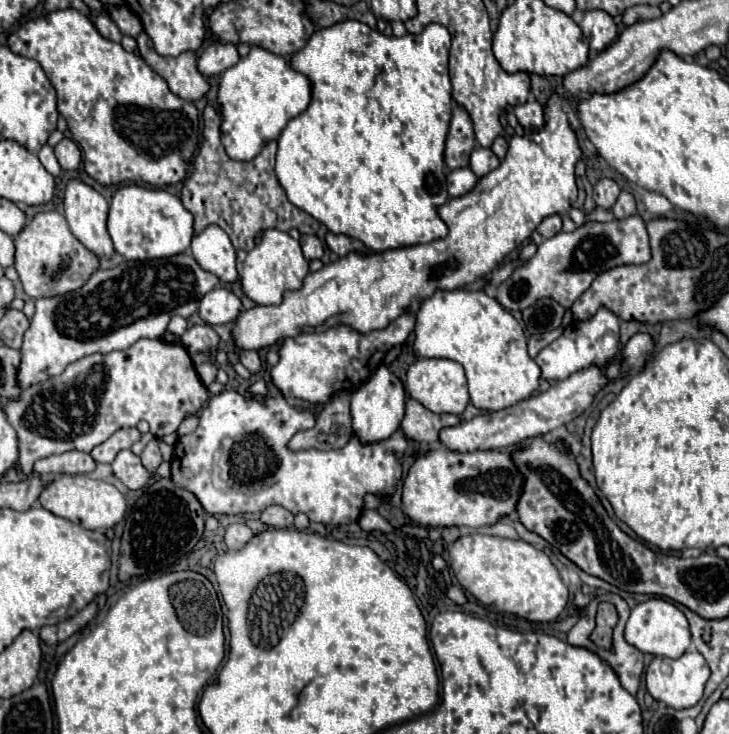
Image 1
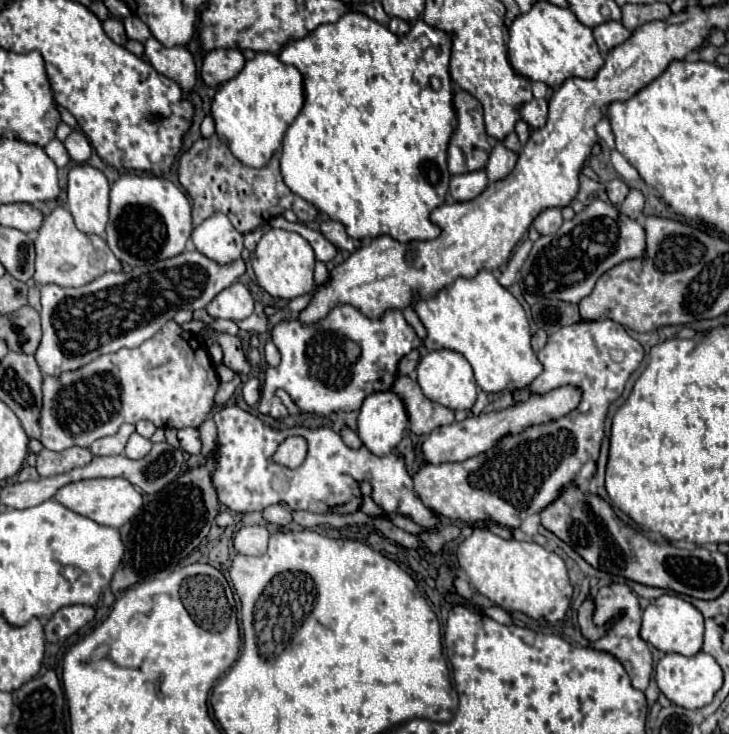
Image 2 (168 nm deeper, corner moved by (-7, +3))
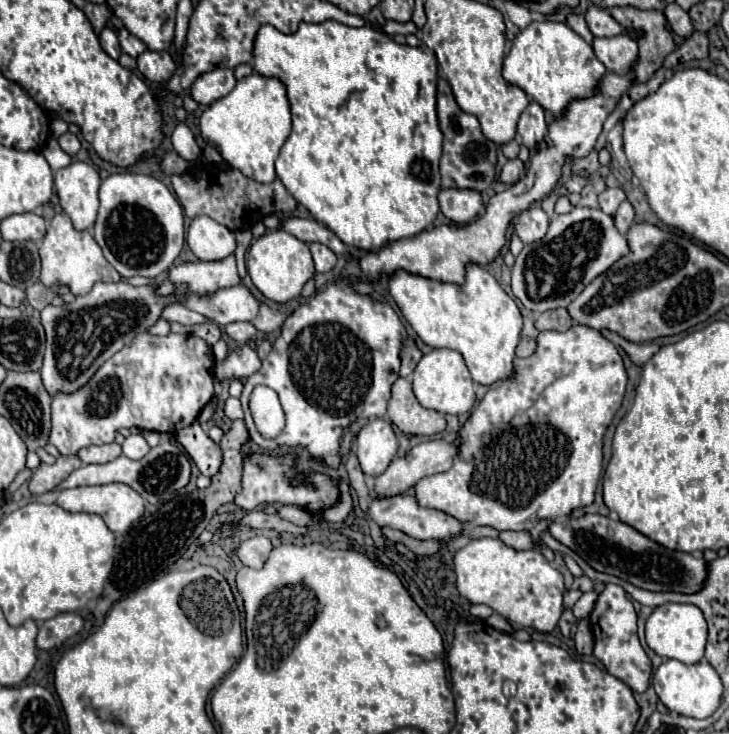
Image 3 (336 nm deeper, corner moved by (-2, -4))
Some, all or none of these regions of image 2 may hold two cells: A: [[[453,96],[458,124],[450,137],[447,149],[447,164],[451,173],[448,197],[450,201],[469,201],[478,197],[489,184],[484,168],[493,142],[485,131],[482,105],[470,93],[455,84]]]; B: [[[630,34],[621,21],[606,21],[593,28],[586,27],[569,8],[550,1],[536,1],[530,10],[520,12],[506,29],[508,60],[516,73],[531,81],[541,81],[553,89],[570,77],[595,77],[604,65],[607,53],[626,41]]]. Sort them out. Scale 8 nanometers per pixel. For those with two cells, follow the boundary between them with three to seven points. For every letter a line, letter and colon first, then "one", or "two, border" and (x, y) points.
A: two, border (483, 168), (467, 172), (451, 176)
B: two, border (592, 28), (595, 43), (604, 56)

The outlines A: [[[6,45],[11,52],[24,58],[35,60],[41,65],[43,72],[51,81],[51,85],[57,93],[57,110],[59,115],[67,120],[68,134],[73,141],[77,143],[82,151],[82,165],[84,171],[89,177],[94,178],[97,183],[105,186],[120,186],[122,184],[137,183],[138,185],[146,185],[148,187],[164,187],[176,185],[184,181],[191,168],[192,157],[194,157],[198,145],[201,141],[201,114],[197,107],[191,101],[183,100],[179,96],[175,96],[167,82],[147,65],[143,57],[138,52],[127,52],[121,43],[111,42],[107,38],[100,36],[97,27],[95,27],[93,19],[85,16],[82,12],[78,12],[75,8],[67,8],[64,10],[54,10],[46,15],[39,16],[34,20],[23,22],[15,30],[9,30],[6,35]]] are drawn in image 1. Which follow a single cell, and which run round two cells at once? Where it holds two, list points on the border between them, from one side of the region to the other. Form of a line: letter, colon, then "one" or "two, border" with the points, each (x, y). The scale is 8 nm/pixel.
A: one

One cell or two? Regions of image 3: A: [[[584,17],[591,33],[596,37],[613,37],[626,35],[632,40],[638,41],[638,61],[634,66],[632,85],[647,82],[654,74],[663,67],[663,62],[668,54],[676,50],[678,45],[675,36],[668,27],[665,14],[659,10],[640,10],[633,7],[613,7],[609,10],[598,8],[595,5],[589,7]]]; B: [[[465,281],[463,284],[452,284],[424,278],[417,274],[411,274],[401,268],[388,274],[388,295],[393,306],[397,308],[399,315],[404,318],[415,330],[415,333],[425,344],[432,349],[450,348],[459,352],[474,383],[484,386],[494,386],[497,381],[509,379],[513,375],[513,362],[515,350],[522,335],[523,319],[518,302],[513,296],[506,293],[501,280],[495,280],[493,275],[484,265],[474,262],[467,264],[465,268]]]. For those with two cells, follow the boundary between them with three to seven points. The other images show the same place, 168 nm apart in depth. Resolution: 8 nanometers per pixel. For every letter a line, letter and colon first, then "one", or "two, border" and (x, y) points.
A: two, border (607, 10), (624, 27), (640, 29), (643, 34), (638, 40)
B: one

